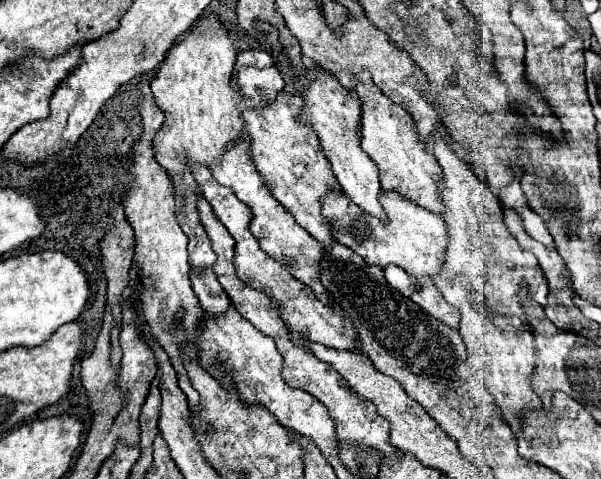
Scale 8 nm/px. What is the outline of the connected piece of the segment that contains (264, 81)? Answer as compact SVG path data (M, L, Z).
M201 17L199 29L187 35L169 51L157 77L151 81L155 105L165 113L165 121L153 139L155 159L161 167L167 169L173 179L177 221L189 237L189 263L199 273L207 267L213 267L217 257L197 213L201 187L195 181L191 167L217 167L233 141L249 139L249 133L245 131L243 111L269 105L285 87L285 81L275 65L265 69L243 67L239 73L241 93L235 93L229 87L233 65L235 51L227 37L227 31L219 25L219 21L215 21L215 17Z

